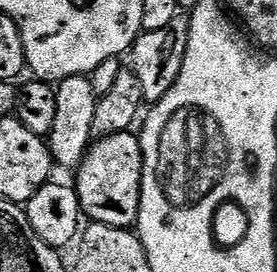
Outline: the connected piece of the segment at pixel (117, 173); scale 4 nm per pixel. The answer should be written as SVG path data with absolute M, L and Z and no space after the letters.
M133 132L99 137L77 167L76 188L82 212L91 222L117 229L137 226L142 194L142 142Z

